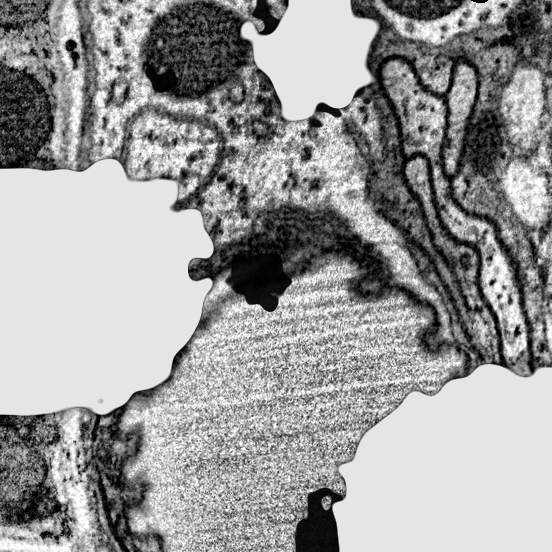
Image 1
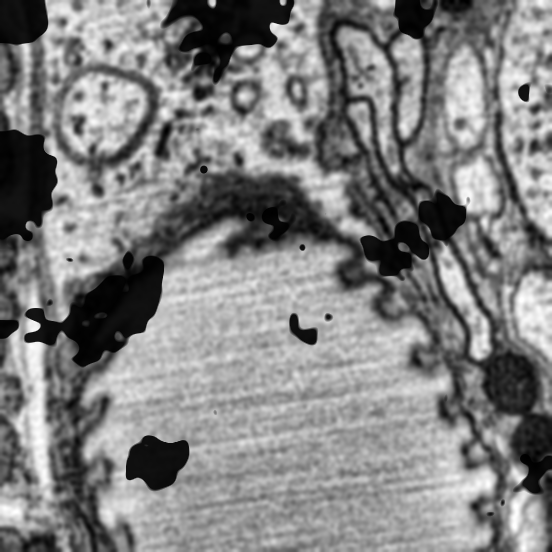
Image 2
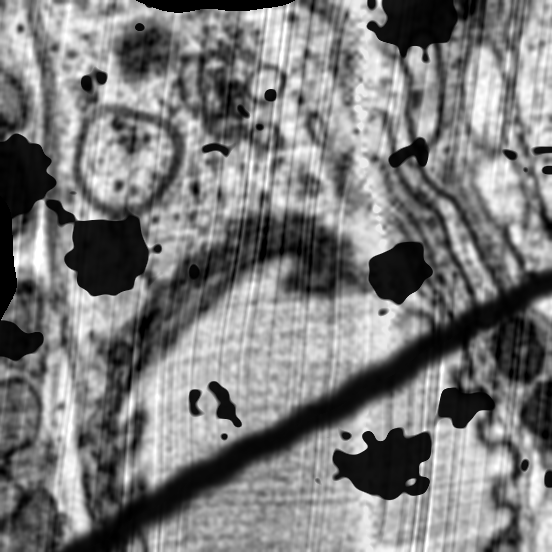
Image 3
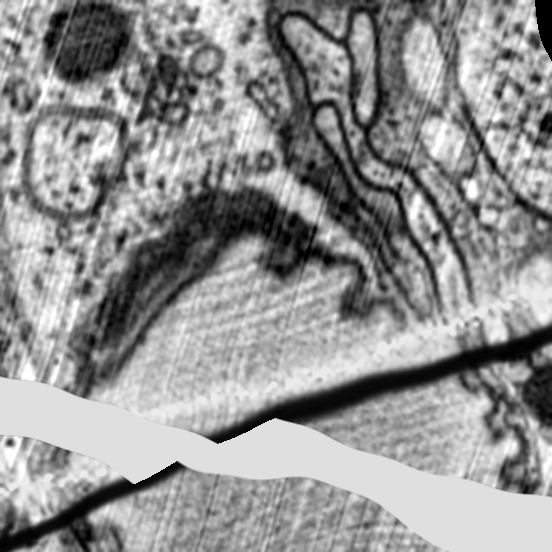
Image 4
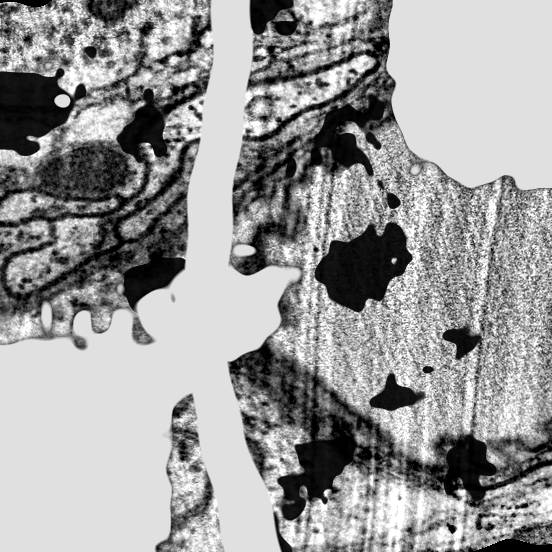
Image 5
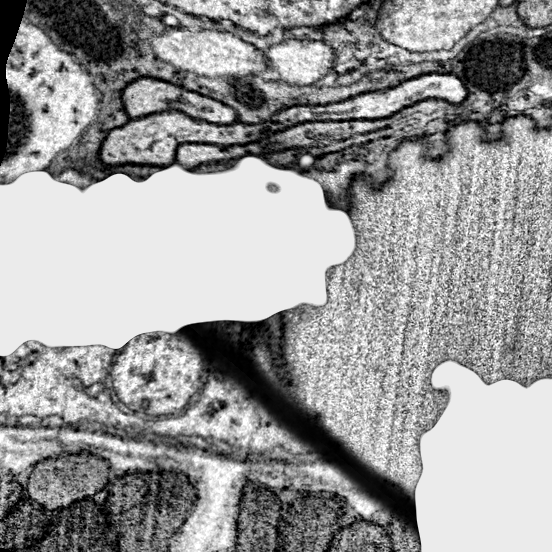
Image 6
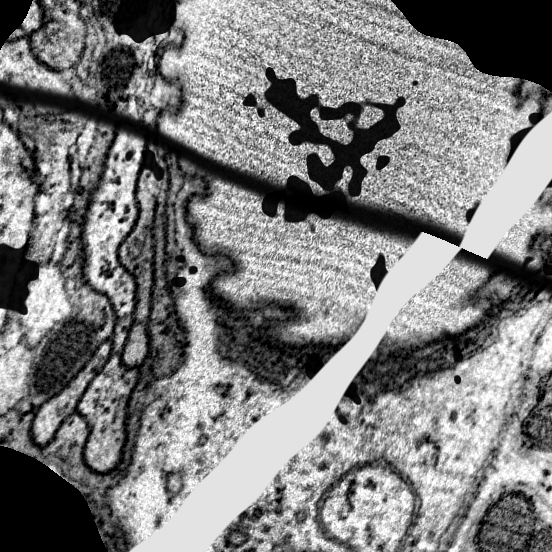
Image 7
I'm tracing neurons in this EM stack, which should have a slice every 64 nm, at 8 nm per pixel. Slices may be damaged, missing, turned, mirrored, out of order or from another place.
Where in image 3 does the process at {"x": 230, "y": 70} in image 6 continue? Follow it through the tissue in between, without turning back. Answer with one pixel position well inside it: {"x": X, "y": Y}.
{"x": 484, "y": 86}

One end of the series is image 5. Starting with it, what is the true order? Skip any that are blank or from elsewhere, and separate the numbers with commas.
5, 7, 1, 4, 3, 2, 6

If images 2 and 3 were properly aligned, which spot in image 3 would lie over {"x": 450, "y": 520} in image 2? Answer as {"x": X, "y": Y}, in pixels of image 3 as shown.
{"x": 468, "y": 495}

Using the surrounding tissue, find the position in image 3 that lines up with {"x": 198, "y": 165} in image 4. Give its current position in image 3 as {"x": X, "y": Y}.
{"x": 247, "y": 185}

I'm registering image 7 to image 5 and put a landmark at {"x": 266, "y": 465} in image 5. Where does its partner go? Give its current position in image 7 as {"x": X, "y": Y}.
{"x": 397, "y": 464}

